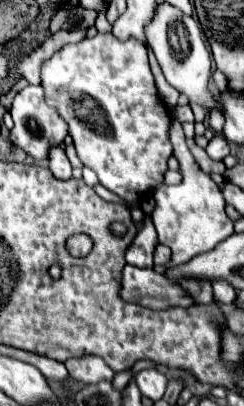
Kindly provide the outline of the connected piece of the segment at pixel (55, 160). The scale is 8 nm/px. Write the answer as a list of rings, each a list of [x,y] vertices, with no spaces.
[[[61,146],[51,148],[49,152],[49,170],[59,178],[59,180],[69,180],[71,178],[71,162],[65,156],[65,150]]]

